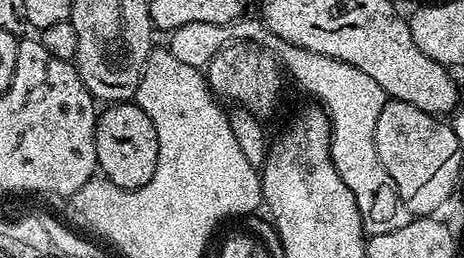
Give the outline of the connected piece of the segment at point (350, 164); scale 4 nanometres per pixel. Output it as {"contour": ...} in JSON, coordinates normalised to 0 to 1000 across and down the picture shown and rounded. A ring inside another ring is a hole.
{"contour":[[[517,70],[517,105],[509,105],[509,120],[517,120],[517,136],[526,136],[517,163],[550,167],[554,182],[571,190],[595,190],[595,178],[603,178],[599,229],[608,248],[610,271],[627,302],[631,291],[659,349],[675,353],[692,384],[683,388],[705,430],[707,465],[716,473],[716,620],[720,624],[720,655],[728,655],[728,686],[737,686],[737,702],[746,702],[746,733],[754,733],[754,748],[763,748],[763,779],[772,779],[772,826],[780,841],[780,872],[787,899],[795,915],[804,915],[815,903],[849,903],[849,888],[866,888],[866,872],[881,864],[892,837],[888,822],[875,810],[875,795],[866,779],[866,764],[858,748],[841,671],[832,671],[823,624],[815,624],[815,578],[806,562],[806,484],[815,469],[815,438],[823,438],[832,395],[823,329],[815,329],[815,314],[806,314],[789,283],[780,283],[780,267],[772,267],[763,252],[746,252],[746,236],[728,236],[720,221],[703,221],[694,205],[677,205],[668,190],[651,190],[631,167],[608,163],[567,89],[563,70],[550,70]]]}

